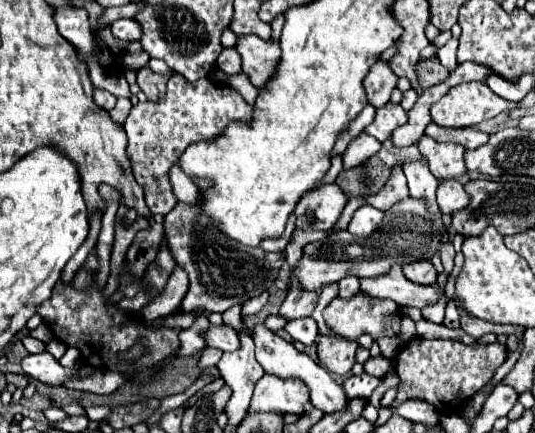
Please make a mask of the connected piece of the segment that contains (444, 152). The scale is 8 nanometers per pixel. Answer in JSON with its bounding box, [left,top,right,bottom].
[417,136,467,178]

